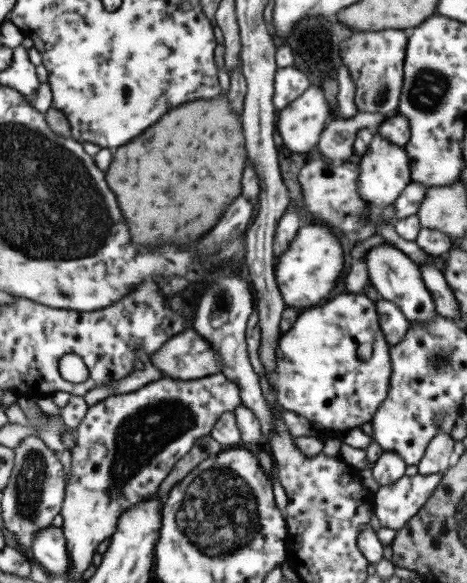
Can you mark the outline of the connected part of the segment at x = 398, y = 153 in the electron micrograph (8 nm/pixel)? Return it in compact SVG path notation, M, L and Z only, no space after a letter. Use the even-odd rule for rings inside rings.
M377 133L370 142L365 156L360 162L360 191L364 199L372 202L378 209L395 205L396 200L406 190L406 186L412 181L411 160L405 147L388 141Z

